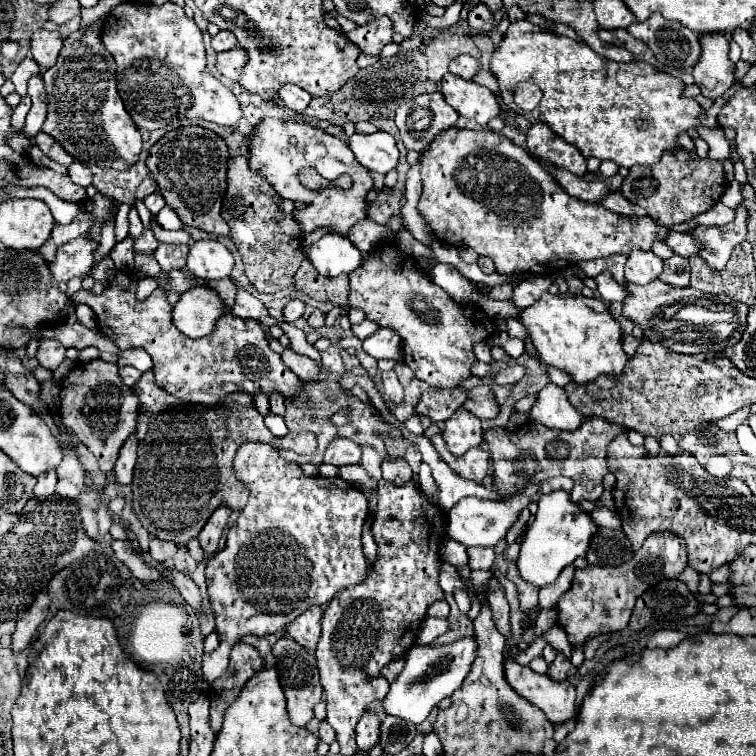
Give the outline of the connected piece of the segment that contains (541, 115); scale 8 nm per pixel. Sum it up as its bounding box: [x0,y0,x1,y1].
[490,20,704,168]

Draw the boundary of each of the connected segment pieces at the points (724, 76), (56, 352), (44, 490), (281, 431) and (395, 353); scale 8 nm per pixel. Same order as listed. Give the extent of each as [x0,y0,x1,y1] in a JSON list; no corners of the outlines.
[[694,36,734,98],[36,338,66,370],[34,472,56,498],[264,414,288,438],[362,328,402,360]]

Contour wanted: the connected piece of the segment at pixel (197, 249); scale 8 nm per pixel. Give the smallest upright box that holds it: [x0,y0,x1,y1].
[188,240,234,280]

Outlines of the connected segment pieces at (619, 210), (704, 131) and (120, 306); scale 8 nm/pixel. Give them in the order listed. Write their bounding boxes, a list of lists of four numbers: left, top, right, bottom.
[[602,192,648,216],[698,126,730,160],[74,280,302,406]]

